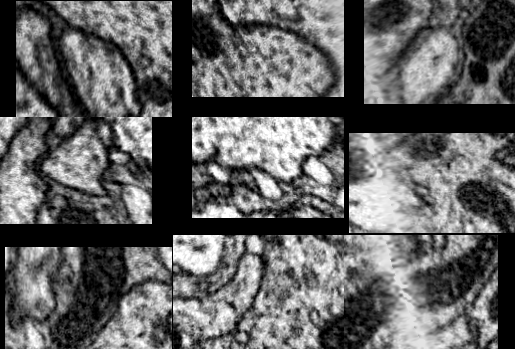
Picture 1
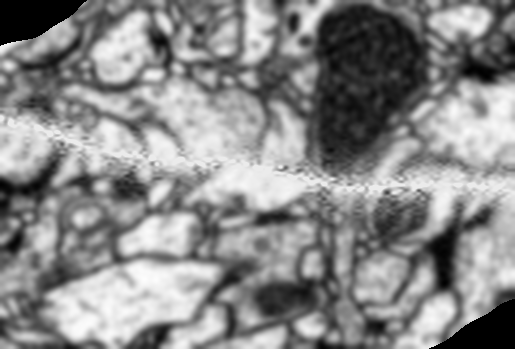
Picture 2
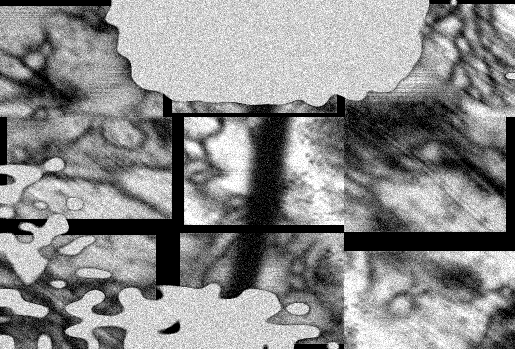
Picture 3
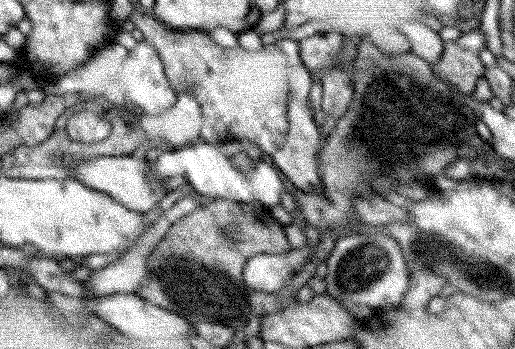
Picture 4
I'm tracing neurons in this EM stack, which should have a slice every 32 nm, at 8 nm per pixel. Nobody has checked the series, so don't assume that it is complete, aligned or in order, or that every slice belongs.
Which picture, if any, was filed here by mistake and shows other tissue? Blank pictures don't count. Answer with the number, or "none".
1

